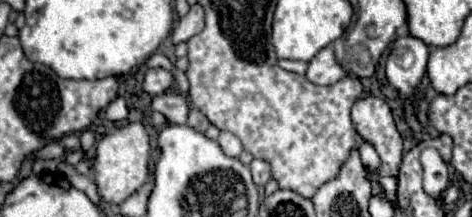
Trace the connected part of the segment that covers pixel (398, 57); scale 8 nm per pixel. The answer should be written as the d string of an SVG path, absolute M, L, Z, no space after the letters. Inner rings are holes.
M401 36L393 42L387 58L387 80L407 98L421 82L429 58L429 46L415 36Z

